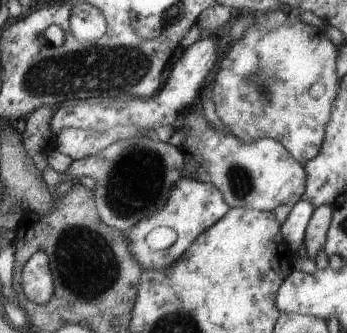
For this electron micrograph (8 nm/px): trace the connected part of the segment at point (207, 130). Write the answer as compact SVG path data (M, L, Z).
M195 112L183 114L182 124L178 129L190 130L188 139L181 145L184 153L185 165L182 177L190 177L203 183L213 184L224 194L224 199L229 203L229 208L240 207L262 211L274 211L280 204L297 206L302 200L305 187L308 184L304 165L299 162L280 141L264 137L255 141L245 142L229 132L214 132L209 126L204 115L197 116Z

